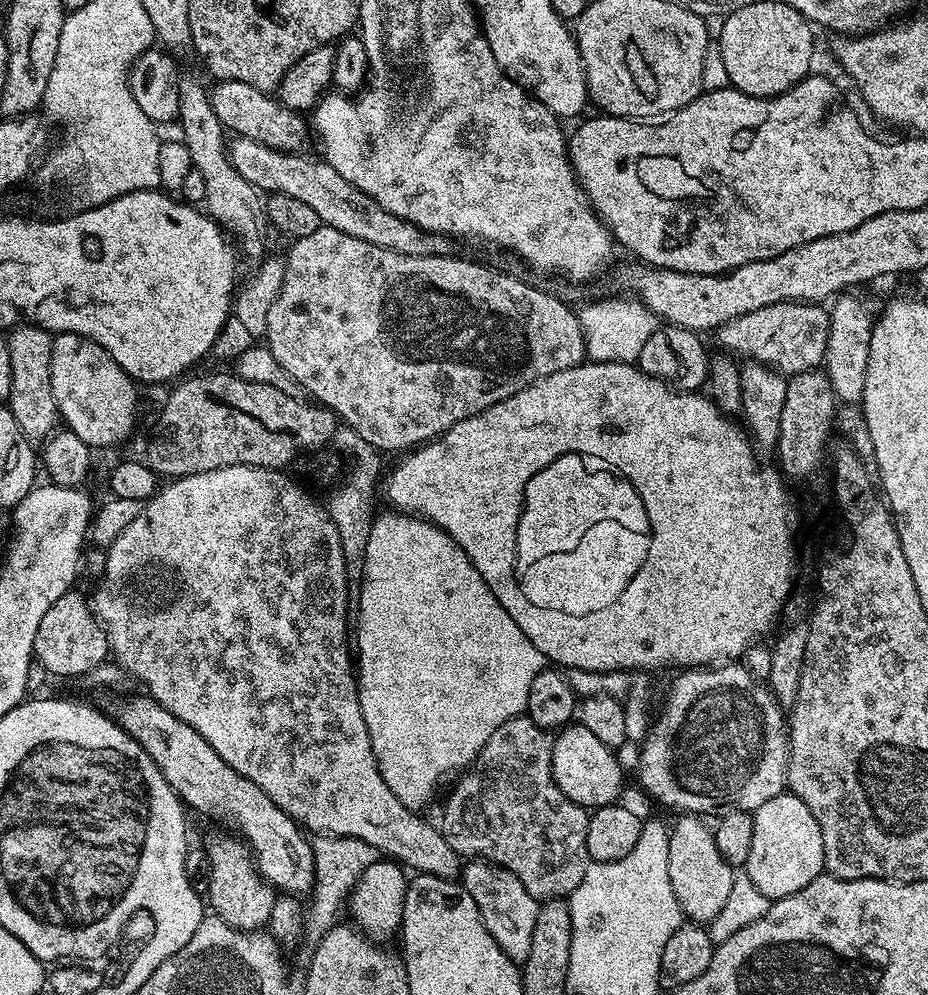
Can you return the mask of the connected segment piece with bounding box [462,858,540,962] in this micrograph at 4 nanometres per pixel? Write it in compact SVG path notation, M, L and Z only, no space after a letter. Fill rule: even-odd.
M469 859L462 868L462 883L470 898L474 898L478 914L494 942L502 946L511 960L522 962L526 954L530 954L530 938L534 938L534 922L538 922L540 904L529 894L526 886L510 874L510 870L491 864L489 860Z

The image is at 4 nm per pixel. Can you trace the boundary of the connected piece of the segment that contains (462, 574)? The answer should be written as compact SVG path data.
M395 510L382 511L375 517L373 529L370 530L370 540L366 547L365 570L362 574L362 594L358 611L354 616L354 648L358 653L358 691L360 694L360 709L362 718L366 722L366 730L370 734L372 743L372 753L376 759L378 770L382 774L382 782L390 786L394 793L394 798L402 802L402 806L413 810L424 810L424 807L432 800L432 795L436 792L436 783L440 776L447 772L459 773L467 769L475 760L476 756L490 742L490 734L502 726L502 722L510 722L510 718L525 715L530 698L530 685L534 683L534 678L546 666L546 661L542 650L518 630L518 622L502 610L498 598L486 586L482 574L470 562L470 558L446 534L437 524L430 520L425 520L416 514L401 514Z

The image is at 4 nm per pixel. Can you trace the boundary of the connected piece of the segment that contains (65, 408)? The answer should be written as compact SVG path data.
M69 332L59 333L53 339L50 386L67 431L78 434L89 448L99 450L120 444L131 434L136 424L138 385L93 340Z

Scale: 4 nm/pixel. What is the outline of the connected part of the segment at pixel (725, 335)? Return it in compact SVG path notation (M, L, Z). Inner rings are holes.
M788 301L785 304L781 304L775 308L763 308L762 310L754 310L750 314L742 314L738 318L734 318L729 322L729 324L724 324L718 330L718 336L720 336L720 344L719 346L721 349L727 350L733 357L740 358L740 356L748 356L744 357L747 358L749 361L767 365L769 368L775 369L777 372L781 374L785 374L788 376L793 376L798 373L810 372L814 369L817 369L824 361L824 354L826 348L826 342L829 338L829 311L824 308L823 305L814 303L814 302L807 302L807 301Z

